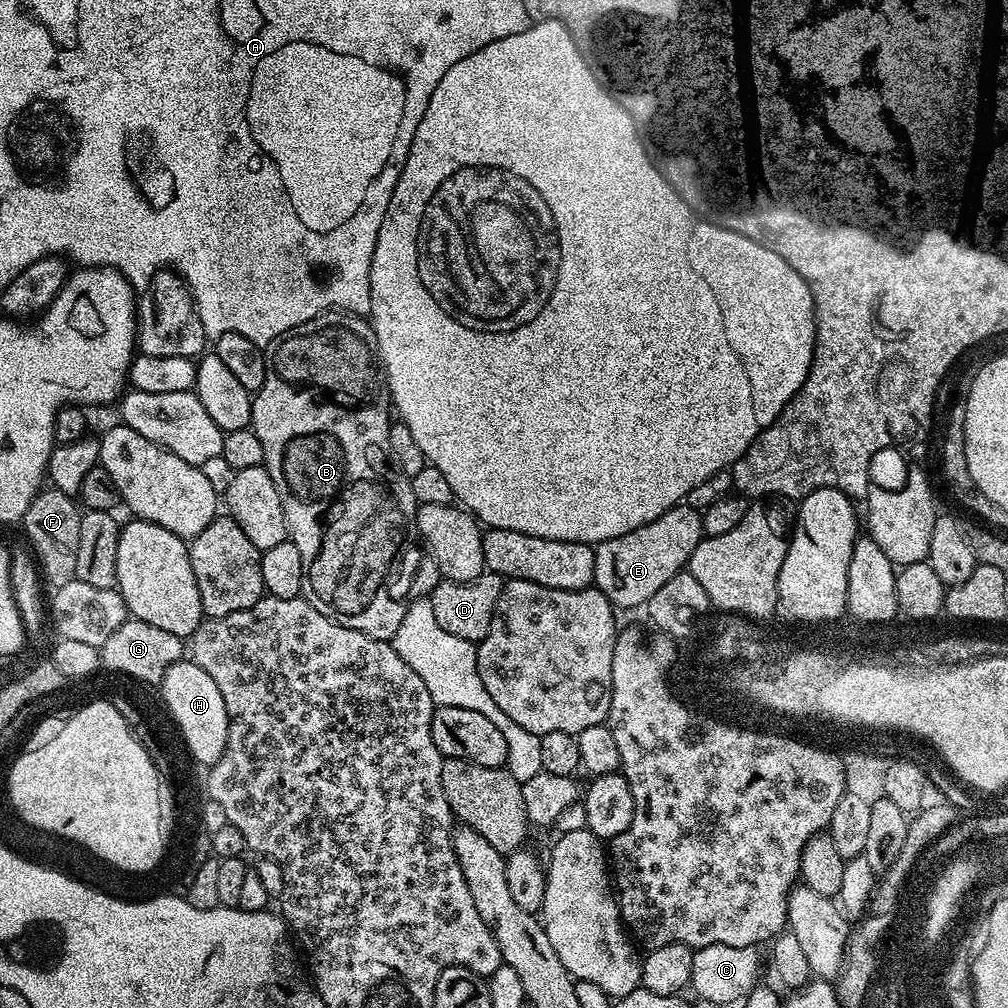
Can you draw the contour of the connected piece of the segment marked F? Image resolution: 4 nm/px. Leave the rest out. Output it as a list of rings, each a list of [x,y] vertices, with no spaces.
[[[53,486],[37,491],[36,497],[32,499],[24,515],[22,527],[28,535],[29,542],[32,543],[30,548],[39,567],[39,574],[43,583],[48,586],[52,584],[53,589],[66,586],[66,582],[76,579],[78,526],[81,515],[77,501]]]

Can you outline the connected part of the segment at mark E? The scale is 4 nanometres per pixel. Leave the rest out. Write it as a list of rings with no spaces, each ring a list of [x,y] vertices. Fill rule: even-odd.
[[[687,502],[676,504],[666,514],[630,530],[630,534],[618,534],[618,538],[604,540],[595,545],[594,584],[617,609],[647,605],[650,598],[674,574],[685,571],[688,560],[694,554],[698,542],[705,537],[701,509],[691,508]]]

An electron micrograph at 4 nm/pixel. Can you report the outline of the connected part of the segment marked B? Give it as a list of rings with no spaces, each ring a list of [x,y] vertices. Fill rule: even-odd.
[[[333,310],[316,316],[312,320],[302,322],[298,326],[288,329],[279,340],[271,345],[270,355],[267,357],[268,373],[266,374],[266,382],[259,388],[252,397],[252,422],[251,430],[254,434],[258,434],[258,442],[262,442],[262,454],[264,455],[263,468],[268,471],[270,478],[274,478],[274,486],[280,495],[282,502],[282,510],[284,511],[284,520],[288,524],[288,536],[294,542],[294,546],[298,546],[298,554],[302,554],[302,570],[304,571],[304,591],[303,599],[310,602],[310,606],[314,606],[314,610],[318,610],[318,614],[326,614],[326,618],[330,618],[334,622],[338,622],[342,626],[346,626],[350,630],[358,630],[362,634],[366,634],[375,640],[391,641],[394,634],[398,634],[398,626],[402,626],[402,618],[404,617],[405,605],[399,604],[398,601],[392,600],[392,592],[388,589],[388,571],[396,568],[400,564],[400,559],[408,552],[408,547],[412,544],[412,536],[416,532],[416,510],[417,503],[412,493],[412,482],[409,477],[401,474],[394,467],[393,461],[390,459],[390,426],[394,423],[393,417],[390,415],[390,397],[388,395],[388,378],[384,374],[384,366],[380,363],[380,350],[376,347],[376,335],[372,329],[371,323],[365,317],[357,316],[347,310]]]

